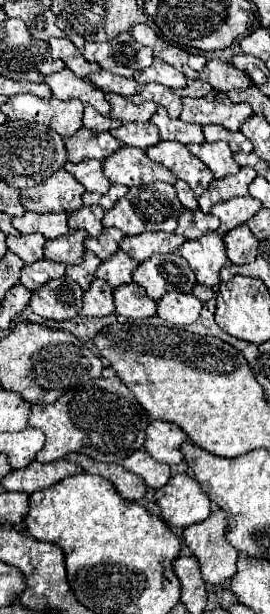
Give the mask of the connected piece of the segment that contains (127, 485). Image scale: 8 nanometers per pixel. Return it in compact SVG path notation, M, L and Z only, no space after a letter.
M68 453L64 459L72 461L72 463L78 463L82 465L84 473L96 473L108 481L114 483L114 487L118 489L118 493L124 497L124 499L130 499L130 501L140 501L148 487L144 483L144 479L140 475L134 475L130 471L126 471L122 465L114 465L114 463L98 463L82 453Z

